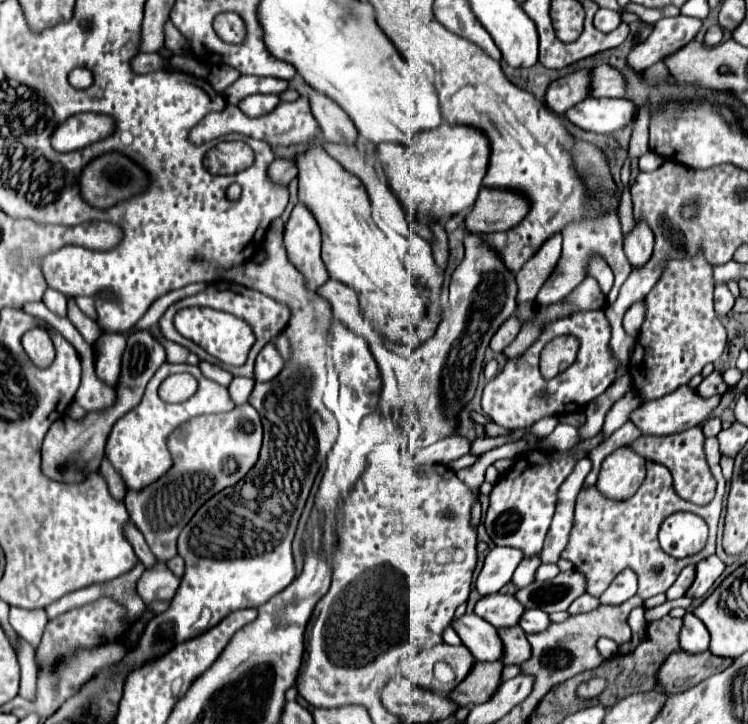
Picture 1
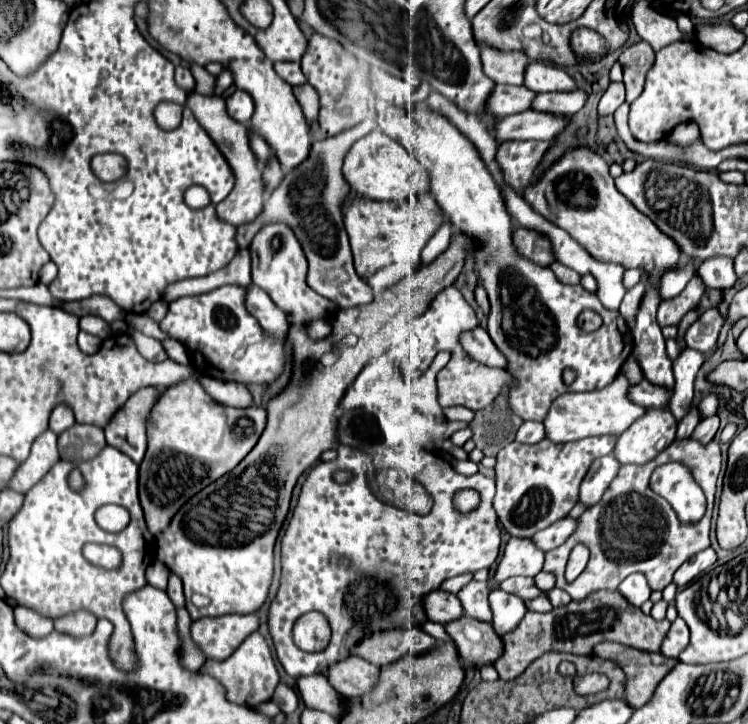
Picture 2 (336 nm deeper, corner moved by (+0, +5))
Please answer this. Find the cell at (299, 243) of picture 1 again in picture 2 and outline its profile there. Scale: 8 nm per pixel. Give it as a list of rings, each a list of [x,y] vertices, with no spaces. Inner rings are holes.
[[[272,222],[264,224],[260,232],[254,236],[250,244],[250,254],[252,254],[252,284],[260,286],[278,308],[282,308],[288,316],[290,324],[306,324],[308,320],[324,318],[332,320],[338,312],[338,308],[324,296],[316,294],[308,284],[306,284],[306,256],[296,240],[296,234],[292,228],[288,228],[284,222]]]

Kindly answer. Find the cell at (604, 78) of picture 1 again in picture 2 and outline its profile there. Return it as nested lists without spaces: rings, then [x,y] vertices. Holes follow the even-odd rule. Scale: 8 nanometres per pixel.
[[[576,88],[576,92],[548,92],[548,94],[538,94],[532,108],[540,112],[574,116],[578,110],[584,108],[586,100],[588,94],[580,88]]]

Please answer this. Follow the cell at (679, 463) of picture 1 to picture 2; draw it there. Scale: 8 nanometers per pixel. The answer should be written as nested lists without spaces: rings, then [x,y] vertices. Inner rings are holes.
[[[708,416],[696,426],[692,438],[698,440],[700,444],[708,444],[708,442],[714,440],[716,432],[718,432],[718,416]]]

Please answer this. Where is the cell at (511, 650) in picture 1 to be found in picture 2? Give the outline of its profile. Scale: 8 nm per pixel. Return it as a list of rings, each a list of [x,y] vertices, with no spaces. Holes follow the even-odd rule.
[[[462,616],[448,622],[446,632],[454,640],[460,662],[466,668],[492,666],[504,654],[504,642],[488,622]]]

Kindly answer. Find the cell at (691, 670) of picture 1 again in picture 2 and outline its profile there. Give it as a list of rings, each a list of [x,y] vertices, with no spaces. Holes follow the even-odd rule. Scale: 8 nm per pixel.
[[[616,642],[598,644],[594,654],[606,660],[614,660],[624,668],[626,702],[632,704],[632,708],[644,706],[654,696],[658,682],[678,664],[678,660],[666,658],[660,652],[644,652]]]

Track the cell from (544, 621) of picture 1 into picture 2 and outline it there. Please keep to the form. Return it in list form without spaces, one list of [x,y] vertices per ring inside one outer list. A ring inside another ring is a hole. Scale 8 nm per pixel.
[[[492,590],[490,592],[490,608],[494,614],[492,626],[498,636],[504,636],[506,632],[514,630],[518,622],[526,614],[526,604],[518,596],[506,594],[502,590]]]

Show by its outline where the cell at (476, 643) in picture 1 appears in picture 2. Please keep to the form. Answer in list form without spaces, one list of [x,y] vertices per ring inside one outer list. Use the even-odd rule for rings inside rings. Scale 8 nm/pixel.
[[[444,590],[430,592],[424,598],[424,610],[426,610],[428,620],[438,622],[438,624],[448,624],[448,622],[464,616],[464,608],[462,608],[458,596],[452,592],[444,592]]]

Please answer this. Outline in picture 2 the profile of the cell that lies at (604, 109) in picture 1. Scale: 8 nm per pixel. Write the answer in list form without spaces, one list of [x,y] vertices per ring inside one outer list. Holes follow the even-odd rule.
[[[520,112],[496,122],[498,140],[554,140],[566,126],[570,118],[552,116],[550,112]]]

